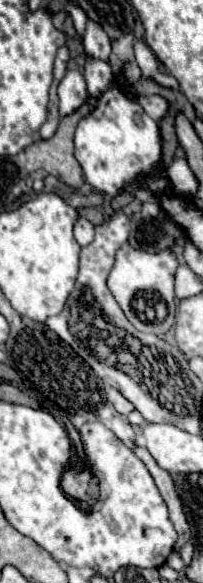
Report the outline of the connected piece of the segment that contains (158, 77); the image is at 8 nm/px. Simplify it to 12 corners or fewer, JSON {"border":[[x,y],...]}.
{"border":[[135,42],[135,60],[145,78],[179,88],[173,76],[161,74],[157,58],[143,42]]}

